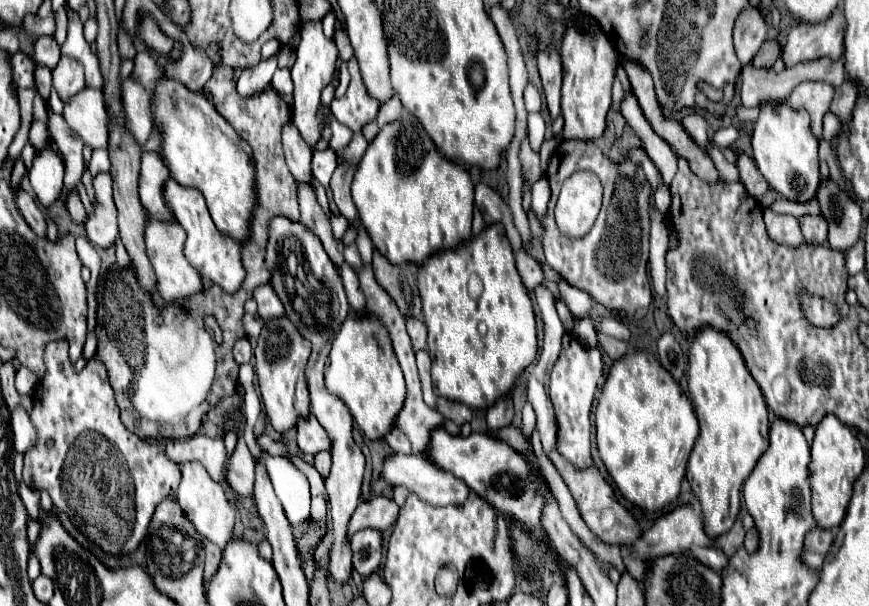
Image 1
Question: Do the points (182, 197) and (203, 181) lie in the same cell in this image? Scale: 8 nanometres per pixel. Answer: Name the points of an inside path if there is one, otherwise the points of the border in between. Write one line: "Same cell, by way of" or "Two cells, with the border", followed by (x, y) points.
Two cells, with the border (170, 179), (173, 179), (177, 184), (185, 188), (198, 190), (205, 197), (208, 211), (214, 220), (217, 230), (221, 234), (238, 240), (240, 243)

